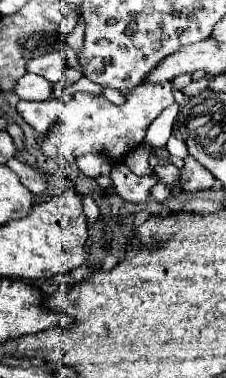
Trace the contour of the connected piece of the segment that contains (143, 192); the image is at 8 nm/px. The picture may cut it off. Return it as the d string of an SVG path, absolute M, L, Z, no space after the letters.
M116 164L110 172L110 178L112 178L112 186L116 194L128 202L146 202L152 186L158 182L156 176L138 178L124 164Z

